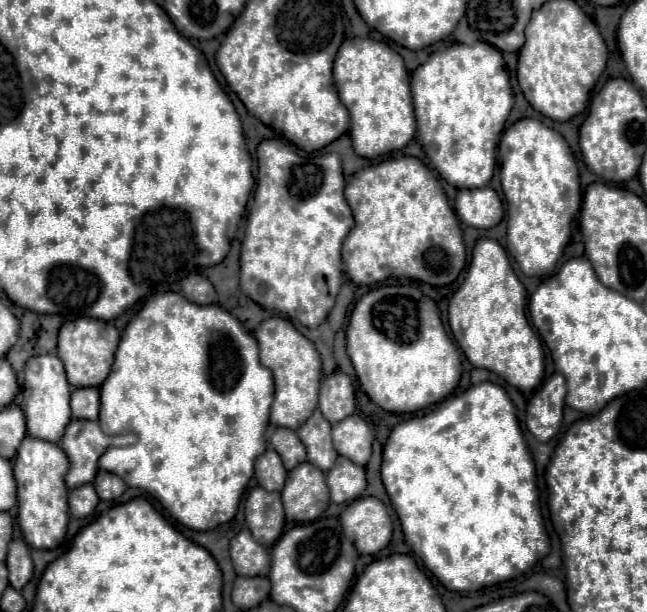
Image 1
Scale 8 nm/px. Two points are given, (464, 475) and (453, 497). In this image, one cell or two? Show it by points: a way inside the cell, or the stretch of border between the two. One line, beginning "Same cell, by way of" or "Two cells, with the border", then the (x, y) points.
Same cell, by way of (471, 490), (462, 494)

